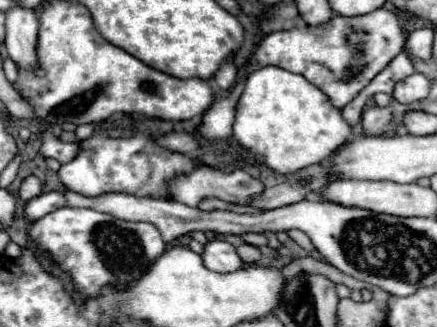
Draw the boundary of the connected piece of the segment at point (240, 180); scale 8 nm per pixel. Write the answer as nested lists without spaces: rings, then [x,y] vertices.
[[[201,166],[197,170],[189,172],[189,174],[177,176],[169,184],[171,198],[177,200],[177,202],[183,202],[187,206],[197,206],[203,198],[209,198],[209,196],[215,196],[215,198],[221,198],[221,200],[227,200],[227,202],[233,202],[233,204],[245,204],[245,202],[251,202],[257,196],[261,196],[263,190],[265,190],[263,182],[253,178],[253,176],[249,176],[241,168],[233,168],[231,172],[221,172],[221,170],[213,170],[209,166]]]

